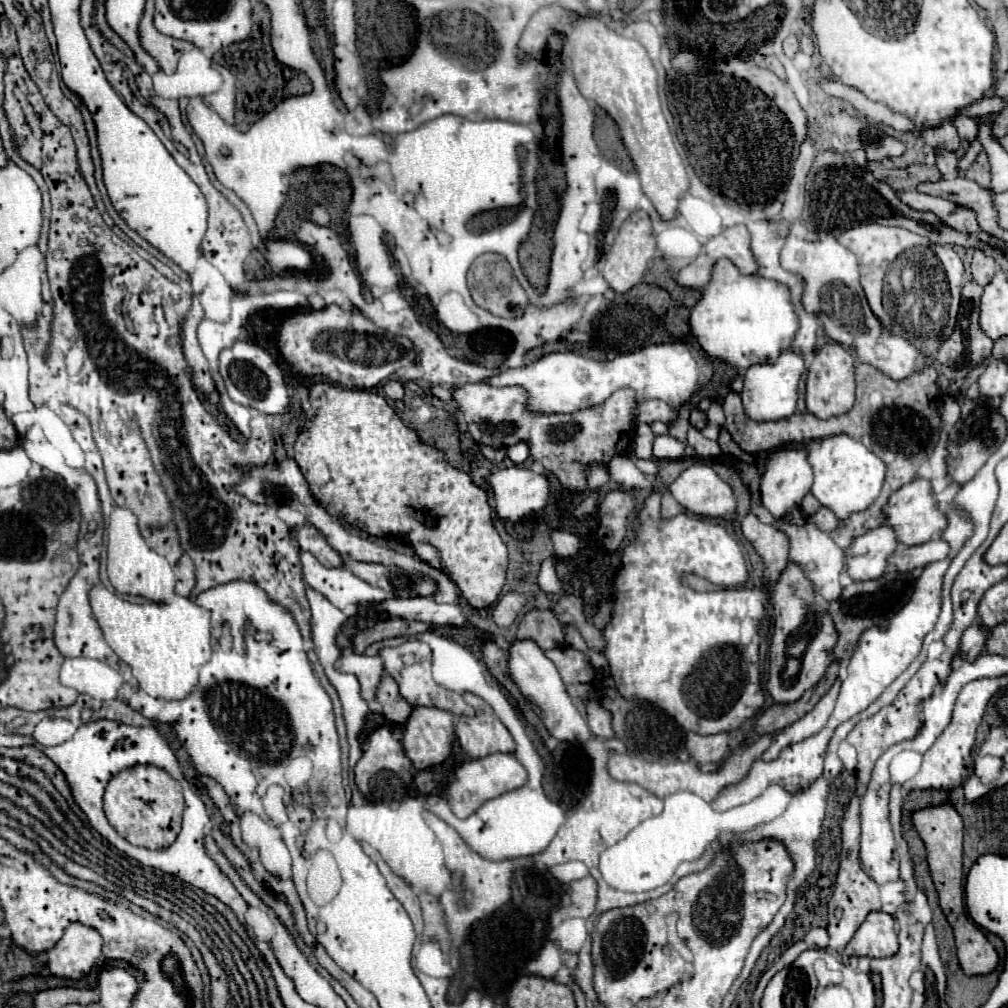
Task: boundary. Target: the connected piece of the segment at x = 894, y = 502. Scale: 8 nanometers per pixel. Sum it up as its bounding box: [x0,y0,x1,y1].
[886,478,948,546]

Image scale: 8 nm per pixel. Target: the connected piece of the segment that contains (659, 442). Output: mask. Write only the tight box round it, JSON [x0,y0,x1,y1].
[654,434,682,460]

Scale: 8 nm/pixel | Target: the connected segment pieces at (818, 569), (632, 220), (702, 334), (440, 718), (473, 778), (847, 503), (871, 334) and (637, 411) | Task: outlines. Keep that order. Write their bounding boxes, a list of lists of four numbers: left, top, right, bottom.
[[752,502,846,602],[602,210,656,292],[690,258,798,372],[402,706,454,770],[448,754,526,818],[808,434,886,520],[780,234,920,380],[634,400,678,424]]

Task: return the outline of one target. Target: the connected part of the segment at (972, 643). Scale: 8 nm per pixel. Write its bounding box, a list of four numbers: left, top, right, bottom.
[960,624,988,660]

